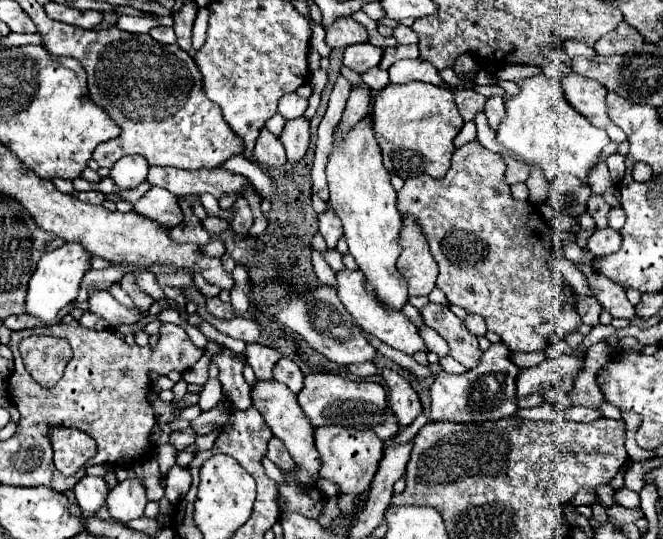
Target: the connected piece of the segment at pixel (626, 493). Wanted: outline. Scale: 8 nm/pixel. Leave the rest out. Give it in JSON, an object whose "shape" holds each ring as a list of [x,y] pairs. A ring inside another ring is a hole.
{"shape":[[[620,488],[614,492],[614,502],[624,506],[624,508],[638,508],[640,506],[640,496],[638,492],[632,492],[628,488]]]}

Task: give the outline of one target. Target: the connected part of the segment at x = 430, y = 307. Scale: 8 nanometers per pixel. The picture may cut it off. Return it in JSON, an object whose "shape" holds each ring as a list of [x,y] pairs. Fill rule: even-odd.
{"shape":[[[426,304],[420,309],[422,320],[426,326],[430,326],[432,330],[436,330],[450,346],[450,356],[454,360],[458,360],[460,364],[464,364],[466,368],[476,368],[480,358],[482,358],[482,350],[478,346],[478,338],[472,336],[462,320],[454,315],[448,306],[440,304]]]}

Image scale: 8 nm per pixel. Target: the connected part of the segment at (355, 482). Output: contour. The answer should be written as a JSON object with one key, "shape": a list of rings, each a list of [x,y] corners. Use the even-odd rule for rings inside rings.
{"shape":[[[320,426],[316,428],[316,448],[322,456],[320,478],[328,478],[340,486],[342,494],[362,494],[368,490],[378,464],[384,454],[384,442],[368,430],[354,430],[344,426]]]}

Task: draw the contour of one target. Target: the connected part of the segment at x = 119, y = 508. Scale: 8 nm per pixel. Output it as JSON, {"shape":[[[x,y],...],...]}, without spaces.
{"shape":[[[128,478],[120,482],[108,496],[106,504],[116,520],[134,520],[144,514],[146,508],[146,486],[140,478]]]}

